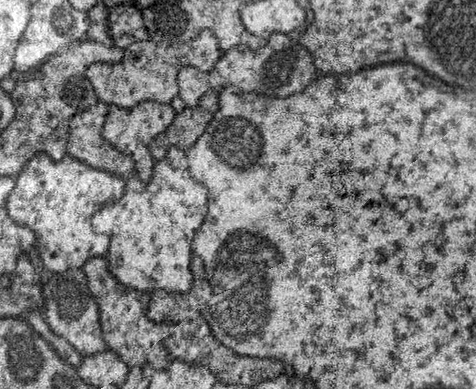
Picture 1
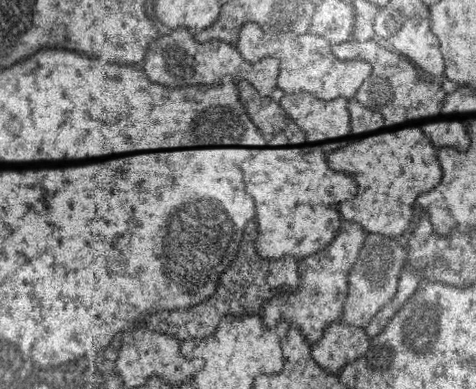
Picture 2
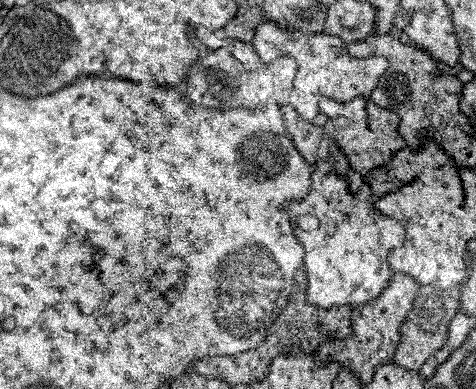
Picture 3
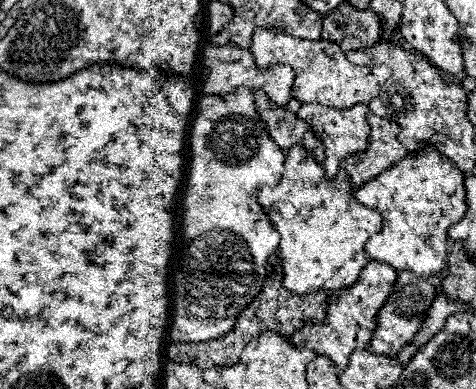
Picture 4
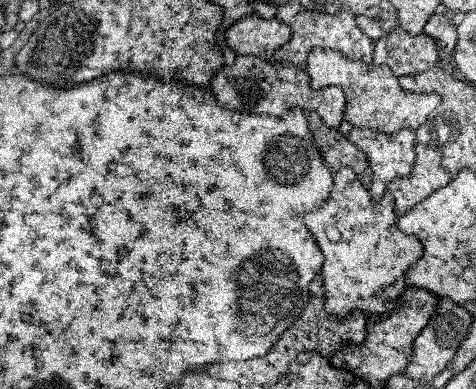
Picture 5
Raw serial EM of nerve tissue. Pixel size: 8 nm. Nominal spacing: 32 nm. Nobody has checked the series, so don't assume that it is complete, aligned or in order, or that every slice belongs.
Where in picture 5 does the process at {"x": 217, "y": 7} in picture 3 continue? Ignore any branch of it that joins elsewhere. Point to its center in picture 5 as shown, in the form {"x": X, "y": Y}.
{"x": 253, "y": 35}

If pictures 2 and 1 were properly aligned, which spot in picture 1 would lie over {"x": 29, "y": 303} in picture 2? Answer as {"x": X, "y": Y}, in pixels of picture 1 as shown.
{"x": 399, "y": 352}

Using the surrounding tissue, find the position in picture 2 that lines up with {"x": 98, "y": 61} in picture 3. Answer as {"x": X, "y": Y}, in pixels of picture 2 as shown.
{"x": 57, "y": 30}

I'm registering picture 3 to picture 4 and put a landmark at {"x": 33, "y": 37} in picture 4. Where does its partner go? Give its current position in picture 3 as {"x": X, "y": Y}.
{"x": 26, "y": 46}

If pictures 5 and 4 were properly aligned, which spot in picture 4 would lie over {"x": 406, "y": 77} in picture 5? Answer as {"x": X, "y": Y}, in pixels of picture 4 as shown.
{"x": 355, "y": 50}

